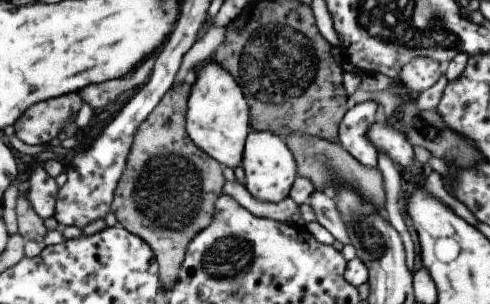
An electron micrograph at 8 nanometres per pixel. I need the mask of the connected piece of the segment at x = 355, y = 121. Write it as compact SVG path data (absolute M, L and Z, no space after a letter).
M376 101L352 103L339 124L338 138L342 146L368 168L377 168L379 150L369 141L367 135L376 123L374 114L378 110Z

